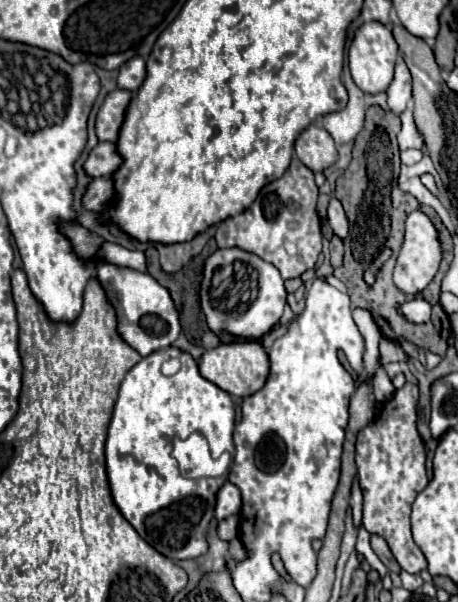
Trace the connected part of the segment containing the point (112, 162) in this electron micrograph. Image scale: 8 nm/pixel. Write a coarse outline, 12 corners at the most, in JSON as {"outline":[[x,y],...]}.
{"outline":[[98,143],[84,169],[90,177],[114,175],[124,159],[116,143]]}

